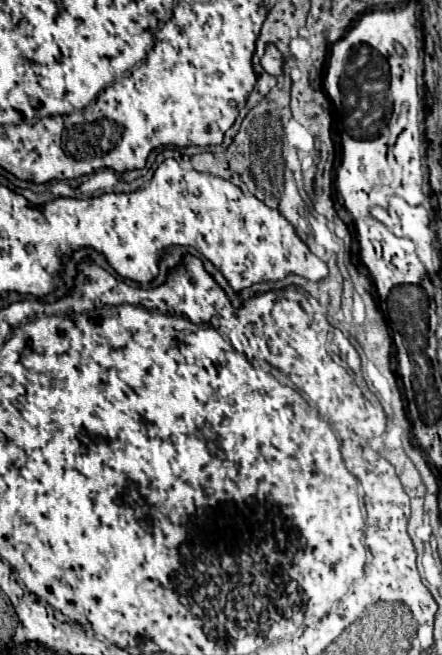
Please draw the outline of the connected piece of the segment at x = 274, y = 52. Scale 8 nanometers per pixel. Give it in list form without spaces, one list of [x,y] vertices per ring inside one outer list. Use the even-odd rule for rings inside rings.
[[[267,45],[267,57],[261,57],[261,67],[273,77],[283,75],[283,53],[275,45]]]

